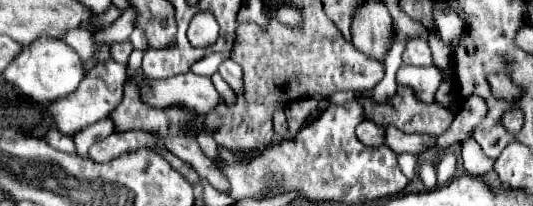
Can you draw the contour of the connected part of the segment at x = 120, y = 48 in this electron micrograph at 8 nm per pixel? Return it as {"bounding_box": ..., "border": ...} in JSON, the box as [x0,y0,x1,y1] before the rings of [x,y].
{"bounding_box":[111,41,134,66],"border":[[[129,41],[113,43],[111,45],[112,59],[127,66],[128,58],[133,50],[134,47]]]}

